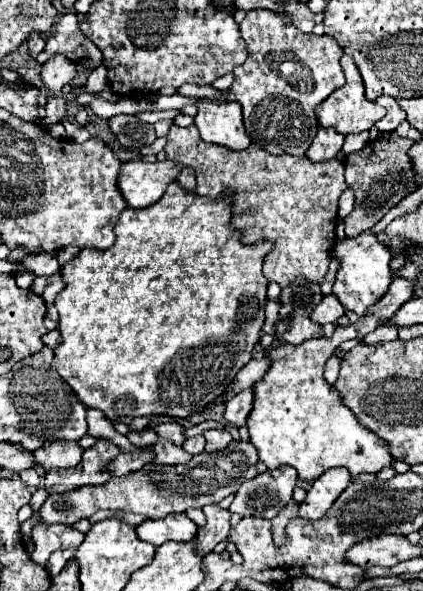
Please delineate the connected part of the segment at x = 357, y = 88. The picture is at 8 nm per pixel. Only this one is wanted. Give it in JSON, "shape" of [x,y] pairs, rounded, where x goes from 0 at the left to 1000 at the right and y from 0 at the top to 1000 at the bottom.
{"shape":[[[809,93],[804,100],[804,110],[818,124],[818,144],[804,147],[799,154],[790,154],[790,161],[780,161],[780,168],[766,168],[757,178],[752,178],[752,188],[747,188],[747,201],[761,215],[790,215],[799,225],[809,228],[827,228],[827,225],[856,225],[865,218],[879,218],[884,208],[894,201],[903,201],[913,195],[908,181],[898,181],[894,174],[879,174],[861,164],[861,140],[856,140],[856,130],[846,127],[846,113],[837,107],[837,100],[827,93]]]}

